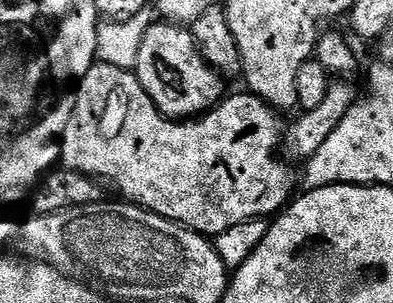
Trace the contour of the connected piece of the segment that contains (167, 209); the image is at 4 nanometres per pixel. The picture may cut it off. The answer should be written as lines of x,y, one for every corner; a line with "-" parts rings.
94,63
93,68
79,82
77,108
73,112
73,121
70,122
69,128
65,131
65,135
61,140
60,163
64,167
76,172
82,172
102,182
110,180
125,195
122,197
126,201
136,202
142,208
147,208
149,211
168,220
173,220
177,224
184,224
187,228
194,228
196,232
210,238
216,238
221,232
227,231
233,226
238,226
239,223
272,217
274,214
280,213
290,203
291,197
294,195
293,176
289,173
288,166
277,157
277,151
283,148
283,128
281,132
281,120
277,117
279,115
277,108
261,97
254,96
248,90
242,92
242,96
226,95
220,103
196,118
174,118
166,116
157,107
157,103
149,97
149,91
141,84
136,71
120,68
114,64

